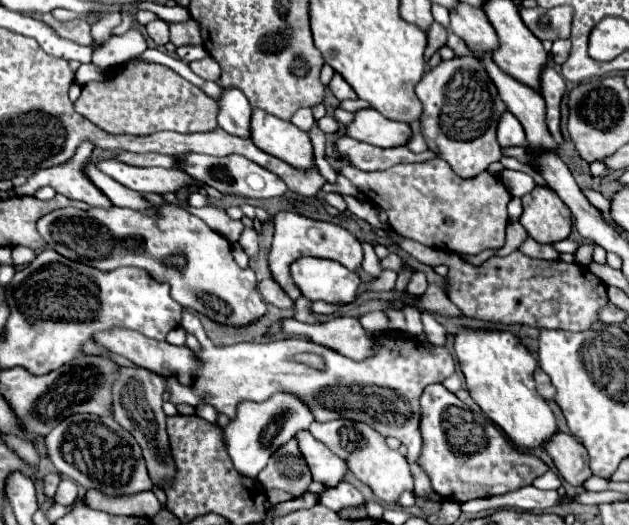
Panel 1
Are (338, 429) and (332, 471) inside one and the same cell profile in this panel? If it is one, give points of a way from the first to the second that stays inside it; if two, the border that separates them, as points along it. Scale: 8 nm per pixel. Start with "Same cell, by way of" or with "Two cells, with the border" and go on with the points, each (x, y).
Two cells, with the border (308, 429), (314, 438), (323, 442), (338, 458), (341, 458), (348, 464), (348, 471)

